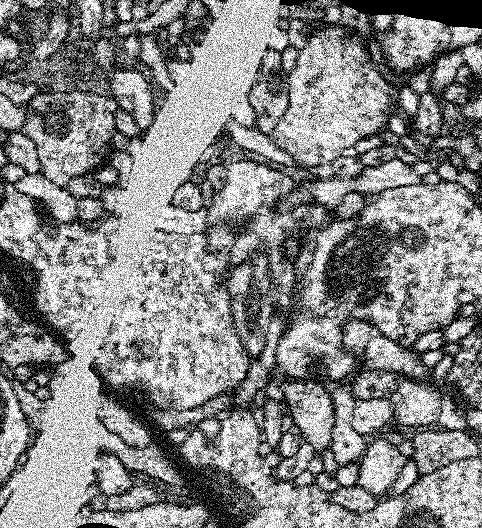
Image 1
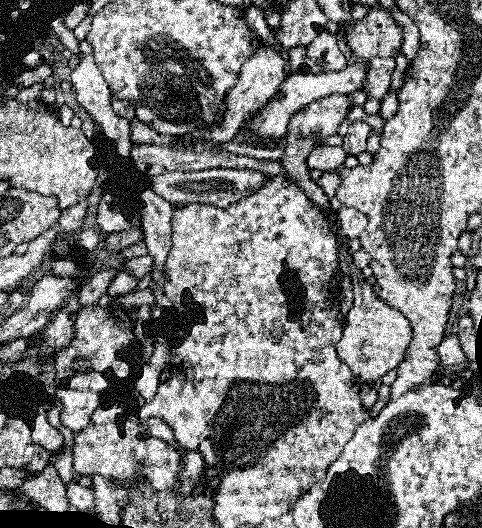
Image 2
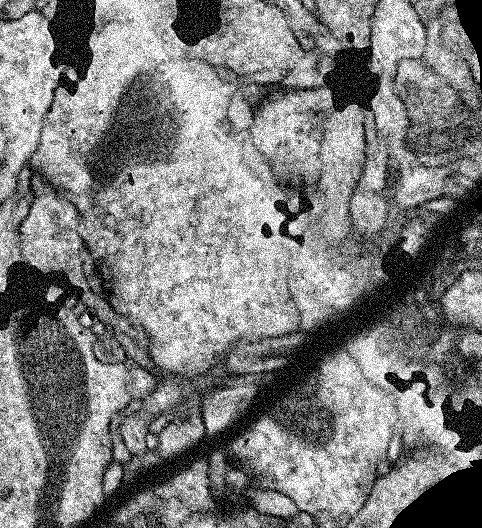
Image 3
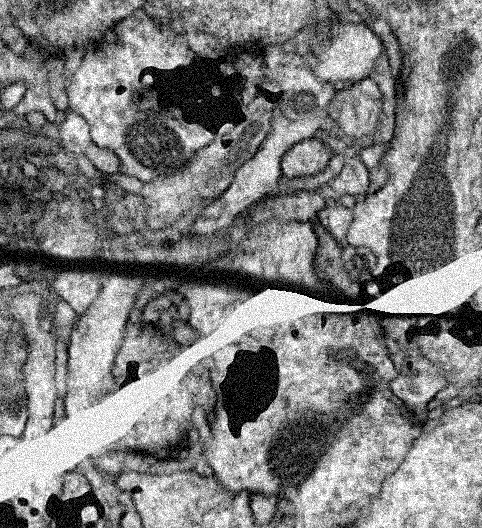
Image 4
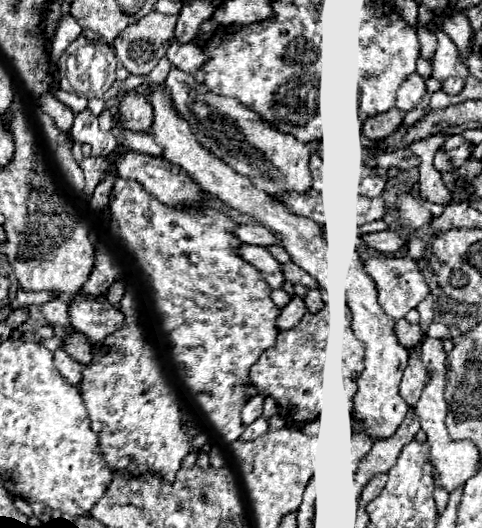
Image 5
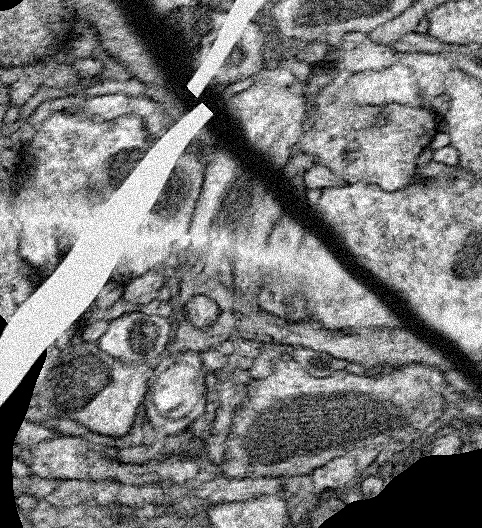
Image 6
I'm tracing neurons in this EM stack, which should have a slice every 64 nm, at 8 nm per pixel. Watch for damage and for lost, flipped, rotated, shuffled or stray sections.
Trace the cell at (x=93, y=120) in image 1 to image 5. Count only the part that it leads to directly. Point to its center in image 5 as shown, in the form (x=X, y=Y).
(x=304, y=368)

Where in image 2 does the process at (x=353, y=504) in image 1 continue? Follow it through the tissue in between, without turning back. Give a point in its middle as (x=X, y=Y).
(x=410, y=46)

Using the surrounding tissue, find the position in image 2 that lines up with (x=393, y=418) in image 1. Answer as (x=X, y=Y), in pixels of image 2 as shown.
(x=332, y=35)

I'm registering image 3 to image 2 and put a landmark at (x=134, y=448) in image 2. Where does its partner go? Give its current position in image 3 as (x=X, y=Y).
(x=234, y=47)

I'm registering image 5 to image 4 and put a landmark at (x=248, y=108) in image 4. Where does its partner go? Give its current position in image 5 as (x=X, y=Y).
(x=192, y=56)

